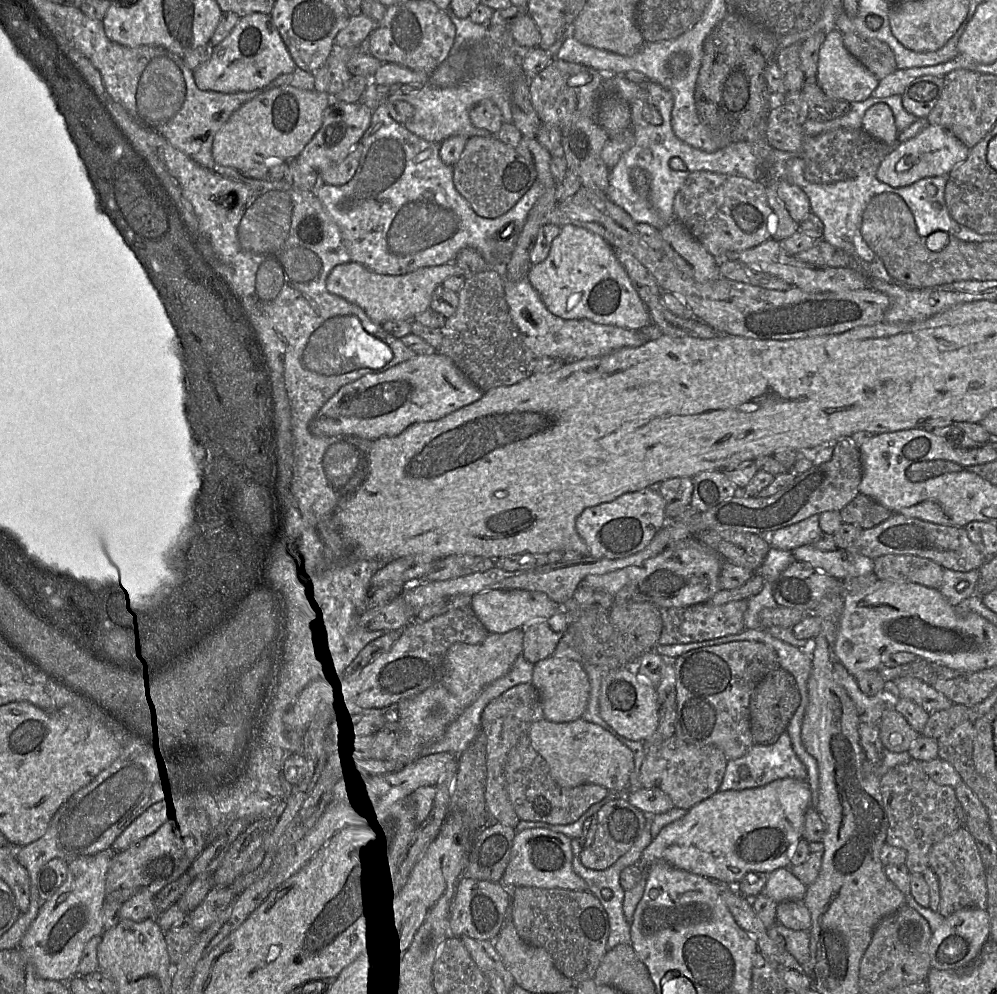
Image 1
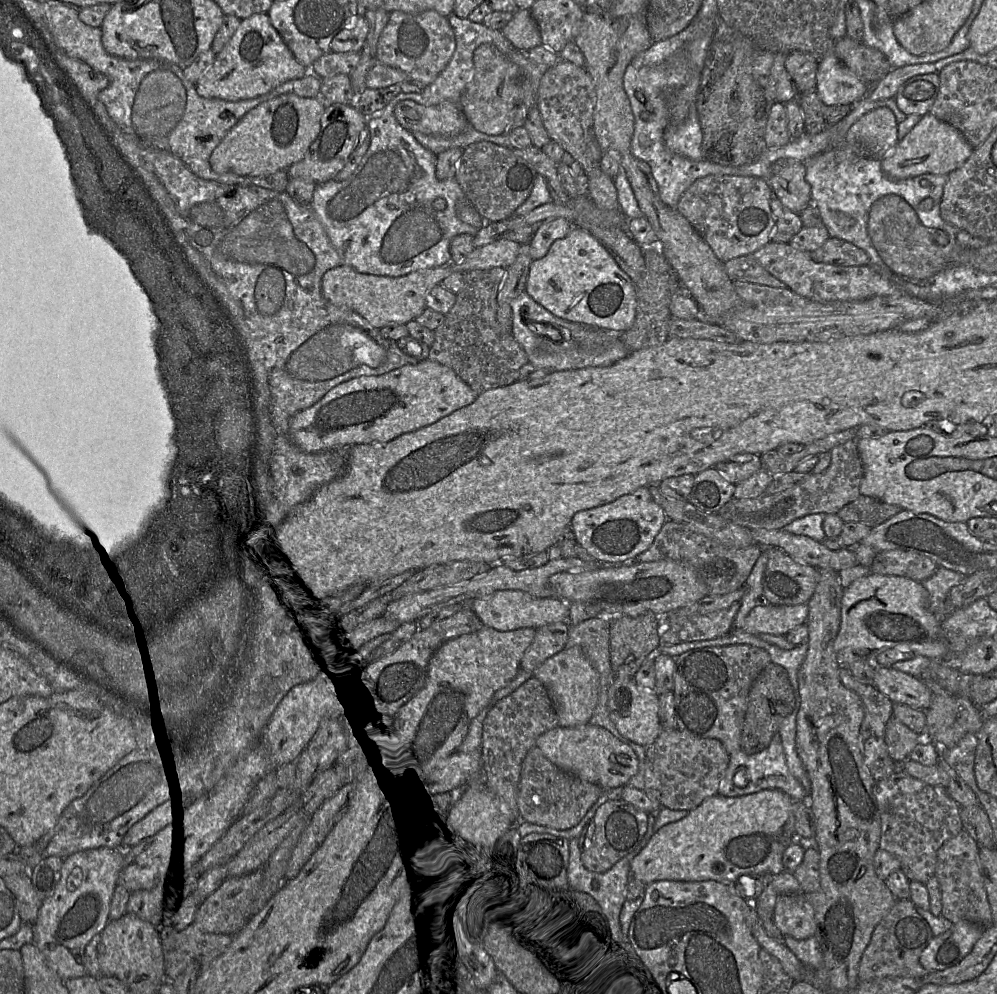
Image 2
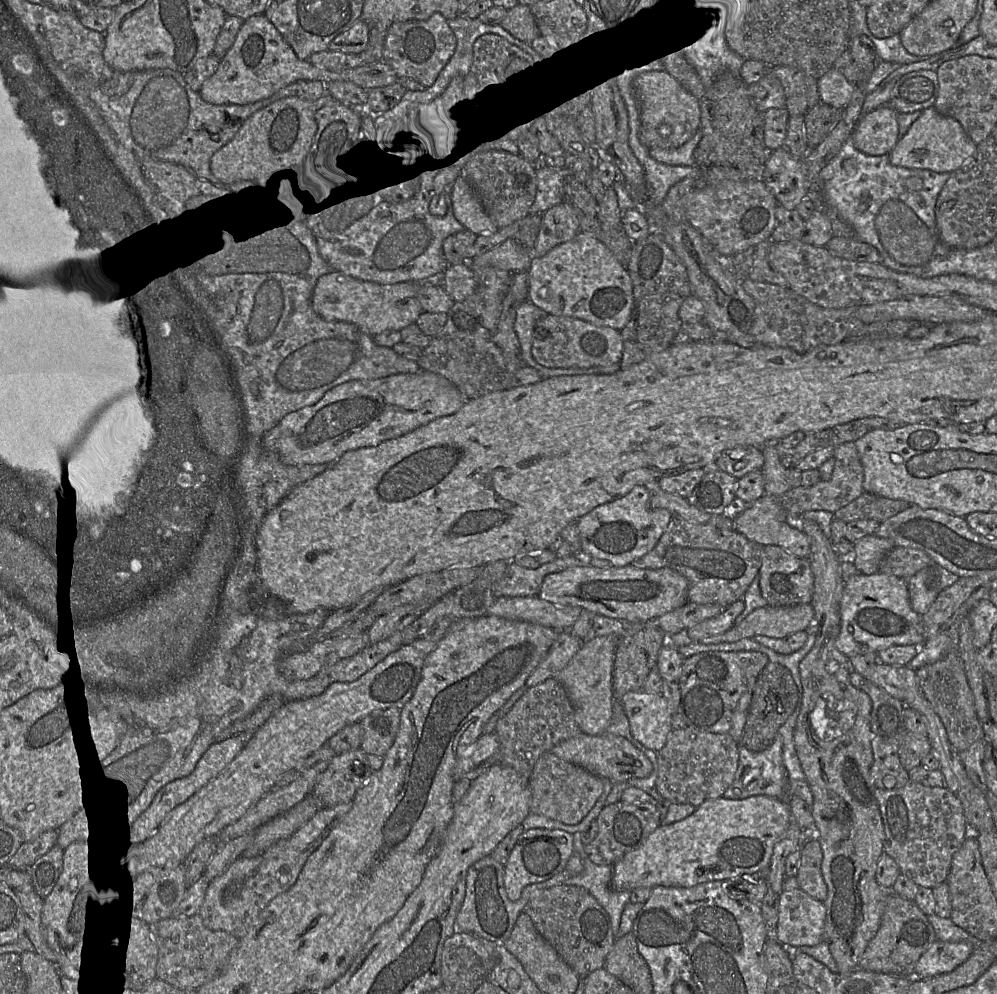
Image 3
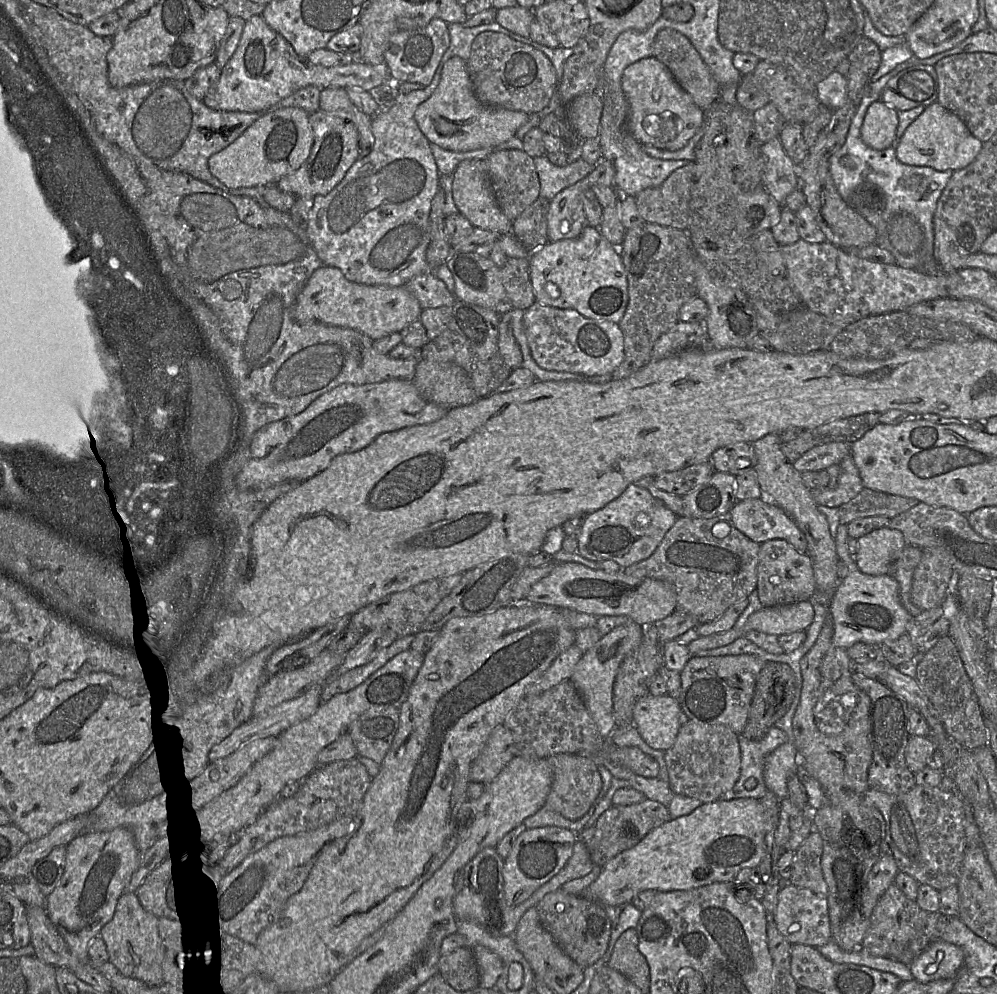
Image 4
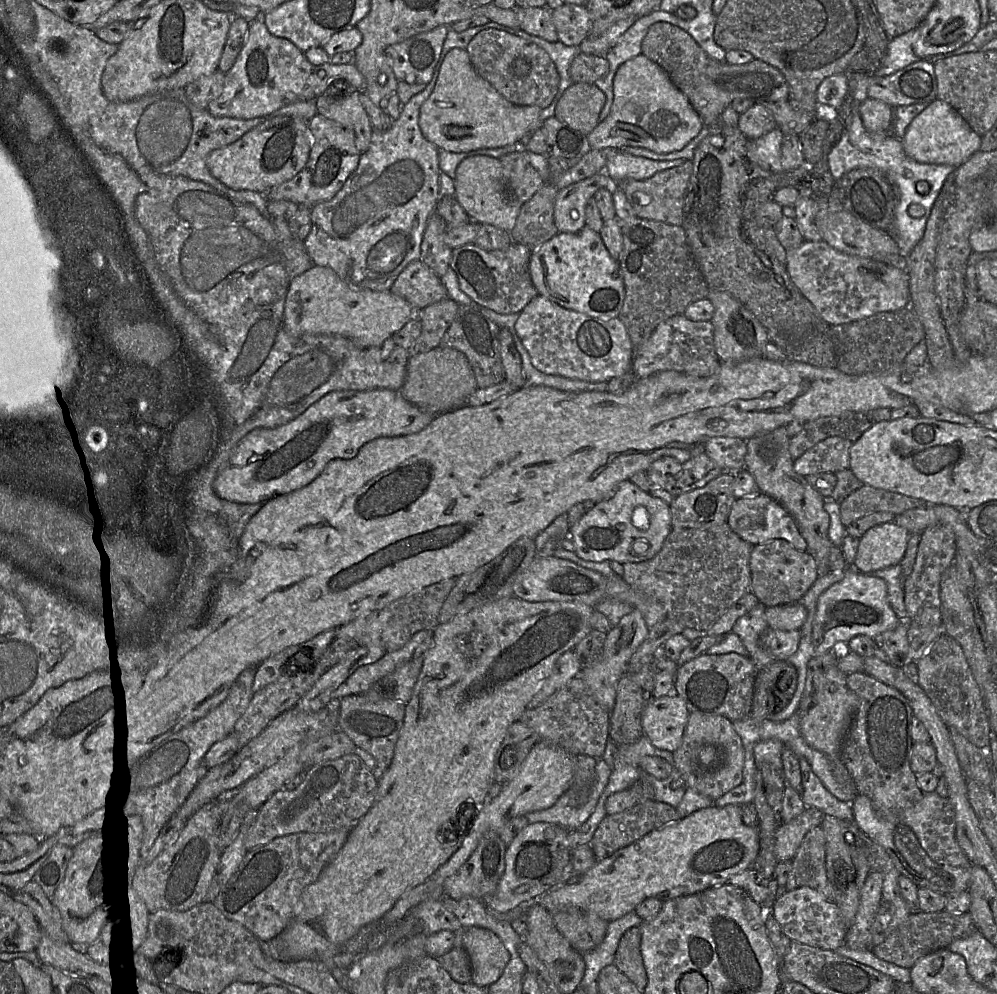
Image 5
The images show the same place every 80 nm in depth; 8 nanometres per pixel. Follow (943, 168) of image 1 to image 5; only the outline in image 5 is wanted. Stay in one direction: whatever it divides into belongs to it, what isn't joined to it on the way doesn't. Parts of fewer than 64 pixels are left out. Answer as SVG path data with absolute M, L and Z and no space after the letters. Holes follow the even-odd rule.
M936 98L930 102L909 125L902 141L905 153L920 163L959 166L976 152L981 145L977 134L963 117L947 102Z

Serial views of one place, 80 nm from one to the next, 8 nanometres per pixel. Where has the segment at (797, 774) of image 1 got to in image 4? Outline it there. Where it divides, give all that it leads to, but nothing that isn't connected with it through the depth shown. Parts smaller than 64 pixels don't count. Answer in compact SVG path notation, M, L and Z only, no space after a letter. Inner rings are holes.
M772 726L760 740L750 740L742 734L738 735L741 753L741 771L738 781L733 788L721 795L721 800L739 798L760 799L767 792L763 770L766 757L778 746L789 741L788 735L780 728ZM748 778L756 779L756 786L747 790L744 786Z

